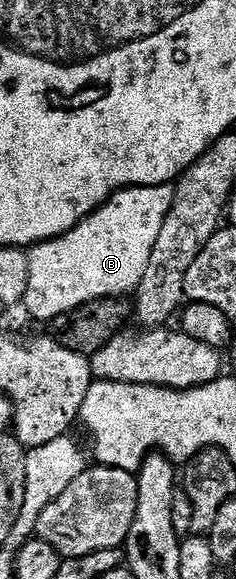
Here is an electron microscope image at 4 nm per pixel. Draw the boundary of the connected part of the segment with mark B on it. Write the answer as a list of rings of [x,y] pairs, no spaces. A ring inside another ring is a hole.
[[[170,184],[132,186],[128,190],[120,190],[97,210],[93,210],[76,228],[61,234],[59,238],[39,242],[37,246],[29,247],[31,267],[24,309],[26,308],[36,321],[50,324],[56,316],[67,314],[77,306],[83,306],[101,298],[126,296],[129,295],[129,290],[130,293],[137,291],[144,276],[144,268],[148,268],[148,260],[152,260],[156,240],[160,240],[160,230],[164,228],[166,217],[173,208],[175,195],[175,187]]]

